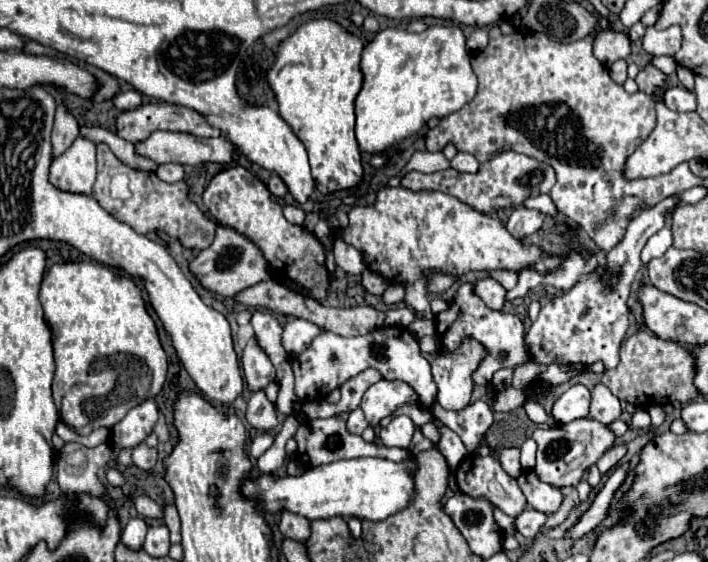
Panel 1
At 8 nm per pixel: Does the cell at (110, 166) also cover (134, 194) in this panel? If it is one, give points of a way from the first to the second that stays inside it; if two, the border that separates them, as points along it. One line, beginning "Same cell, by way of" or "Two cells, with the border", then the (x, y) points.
Same cell, by way of (131, 175)

